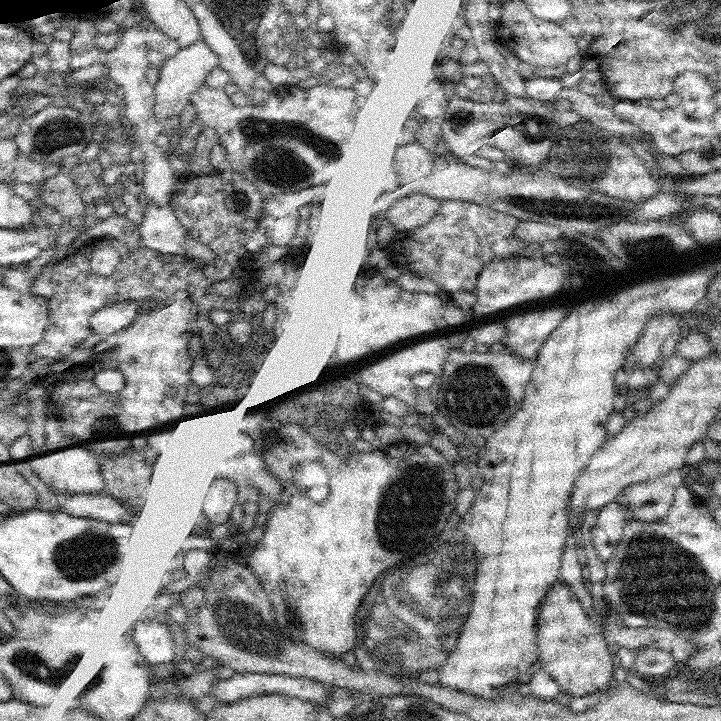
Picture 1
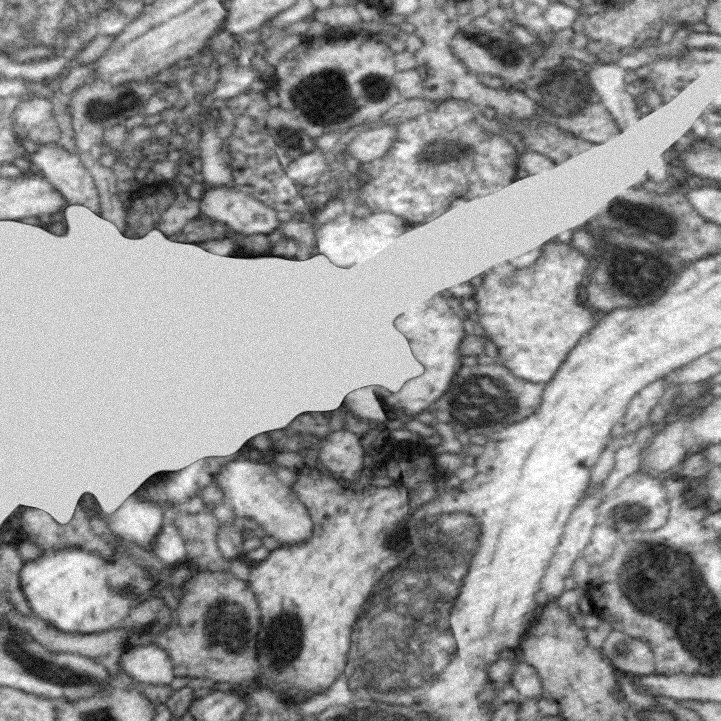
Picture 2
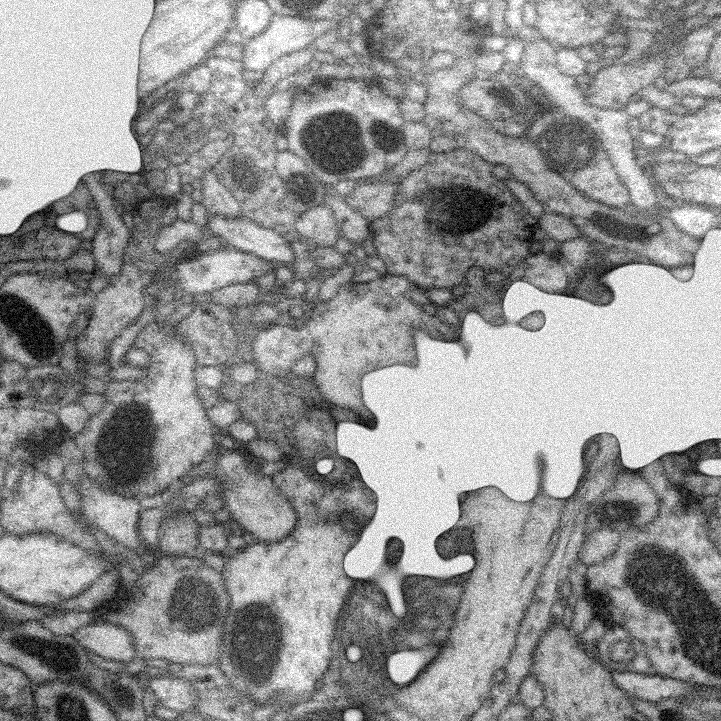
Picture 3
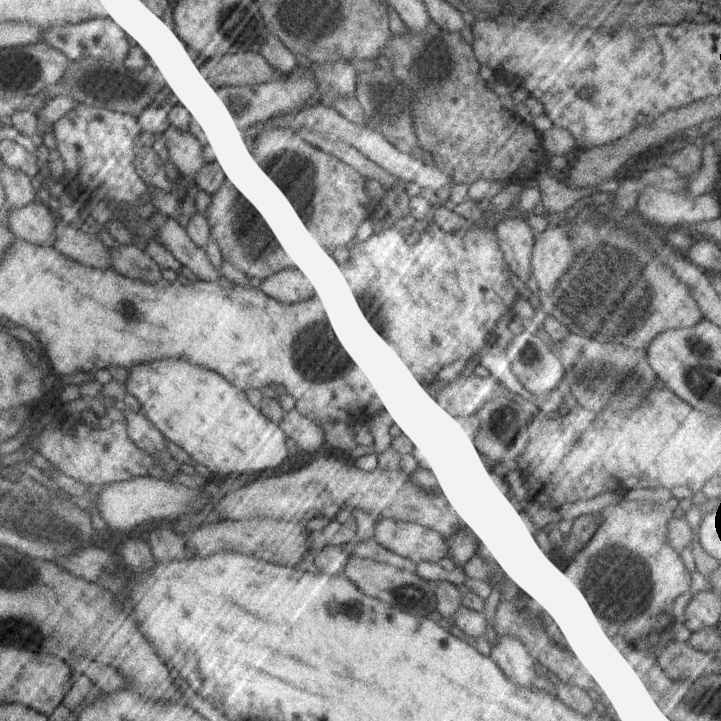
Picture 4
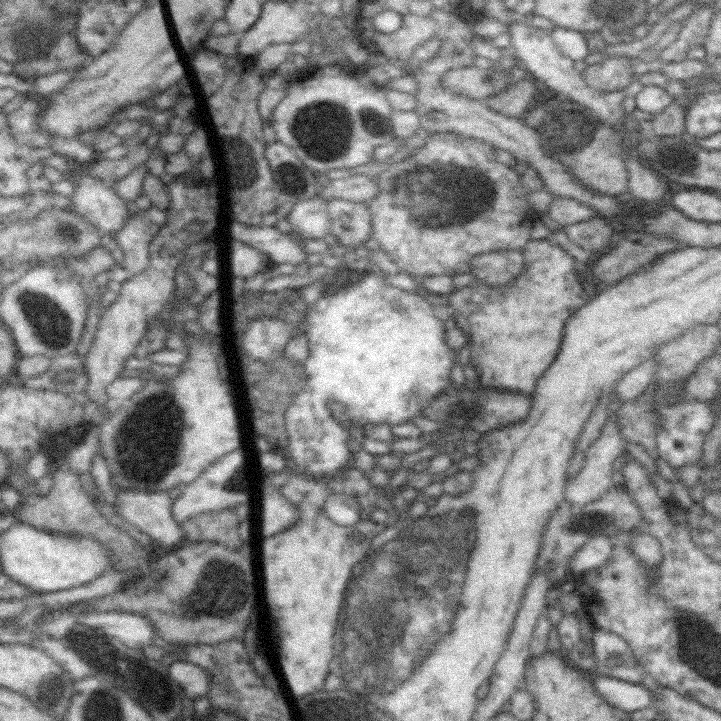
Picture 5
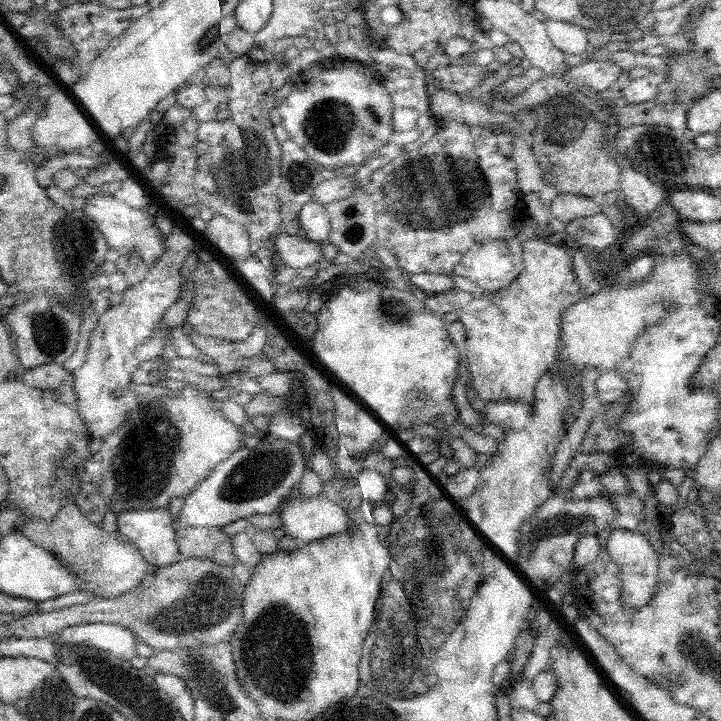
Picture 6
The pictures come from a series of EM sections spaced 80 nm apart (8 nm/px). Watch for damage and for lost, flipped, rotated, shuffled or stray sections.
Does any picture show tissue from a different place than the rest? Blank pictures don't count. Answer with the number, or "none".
4

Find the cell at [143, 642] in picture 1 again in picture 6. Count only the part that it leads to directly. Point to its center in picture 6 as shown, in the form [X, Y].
[112, 638]

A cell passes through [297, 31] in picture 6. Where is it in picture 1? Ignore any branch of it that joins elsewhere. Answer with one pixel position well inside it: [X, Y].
[180, 76]

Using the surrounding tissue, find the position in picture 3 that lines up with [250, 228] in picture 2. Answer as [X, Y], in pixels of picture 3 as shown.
[249, 246]

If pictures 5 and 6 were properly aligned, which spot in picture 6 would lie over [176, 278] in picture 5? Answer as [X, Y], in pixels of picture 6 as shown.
[174, 280]

